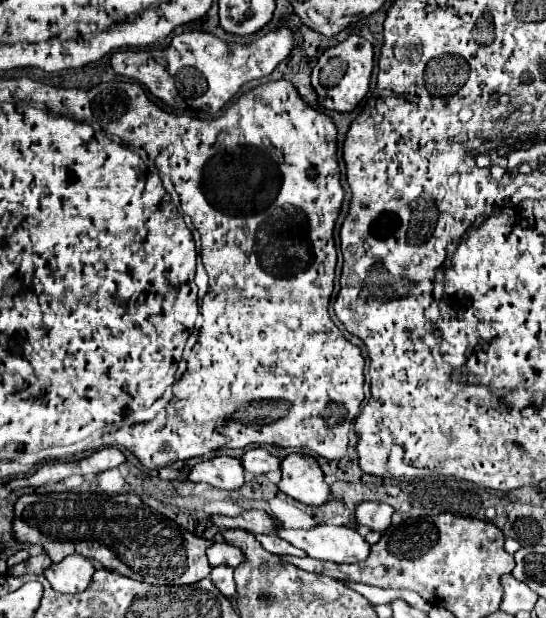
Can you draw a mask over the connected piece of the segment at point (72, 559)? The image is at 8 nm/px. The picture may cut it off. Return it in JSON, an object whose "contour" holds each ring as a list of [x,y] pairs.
{"contour":[[[70,555],[60,563],[52,563],[44,571],[44,577],[58,593],[80,593],[88,587],[94,571],[96,569],[90,559],[80,555]]]}

